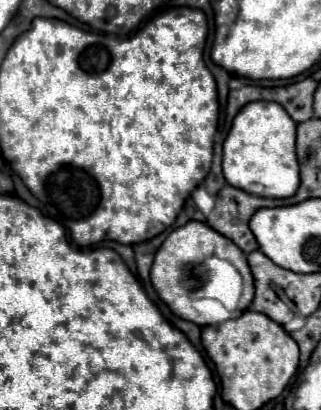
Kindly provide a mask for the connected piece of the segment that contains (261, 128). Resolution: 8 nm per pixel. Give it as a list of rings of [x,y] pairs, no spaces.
[[[274,101],[248,103],[232,123],[224,141],[224,177],[236,189],[258,197],[286,199],[292,197],[300,185],[300,167],[296,159],[296,121],[280,109]]]

